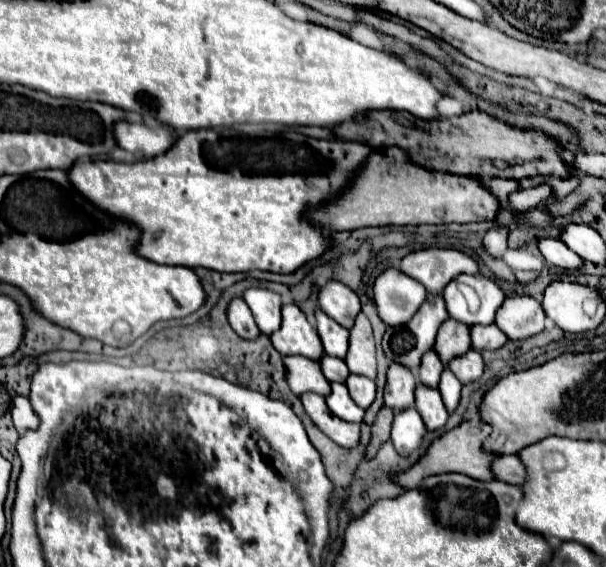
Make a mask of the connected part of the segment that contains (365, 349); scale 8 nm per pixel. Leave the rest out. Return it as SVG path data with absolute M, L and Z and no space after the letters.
M358 313L354 327L350 329L348 353L344 357L350 373L366 375L370 379L376 377L376 349L370 321L364 313Z

